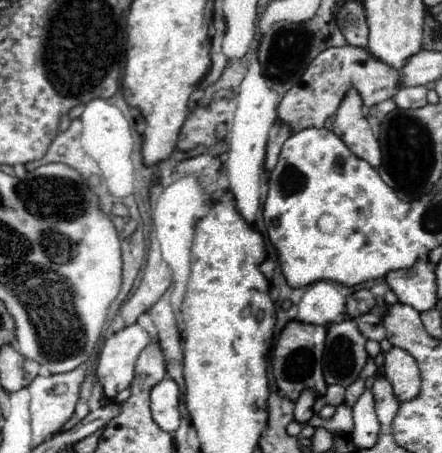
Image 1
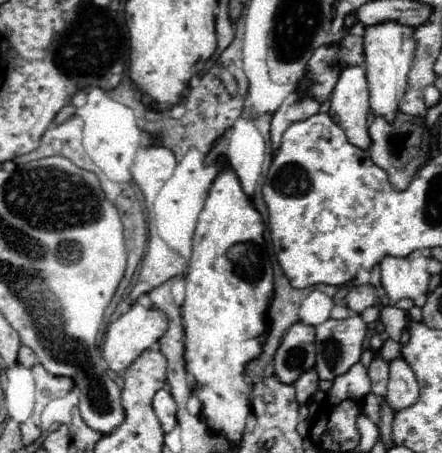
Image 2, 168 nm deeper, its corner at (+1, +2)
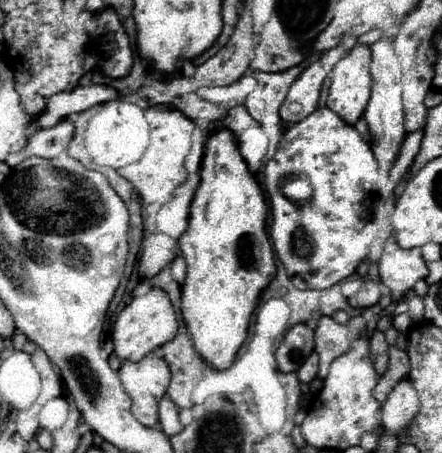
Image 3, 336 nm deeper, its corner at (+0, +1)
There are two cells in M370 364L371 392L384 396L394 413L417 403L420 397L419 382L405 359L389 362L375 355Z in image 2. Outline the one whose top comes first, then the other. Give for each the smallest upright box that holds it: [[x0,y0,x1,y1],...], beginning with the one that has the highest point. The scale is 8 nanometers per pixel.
[[368,355,389,396],[385,359,420,413]]

